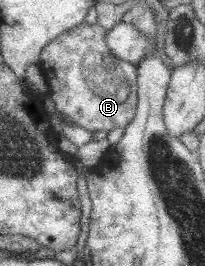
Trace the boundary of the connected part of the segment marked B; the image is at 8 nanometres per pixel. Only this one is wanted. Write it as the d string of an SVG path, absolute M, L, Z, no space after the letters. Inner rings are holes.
M82 22L81 24L75 25L74 27L68 28L66 31L59 33L53 40L48 42L42 49L39 55L39 61L37 63L39 69L41 70L41 74L45 79L45 83L47 85L46 96L54 102L54 110L56 112L60 112L61 115L64 115L72 122L72 124L78 125L83 129L86 129L90 132L96 131L105 131L109 132L116 128L123 128L132 120L136 110L137 104L137 67L136 65L132 65L127 61L118 59L115 55L112 55L112 51L108 49L108 46L105 45L105 32L104 27L101 27L98 22L94 24L88 24L86 22Z

